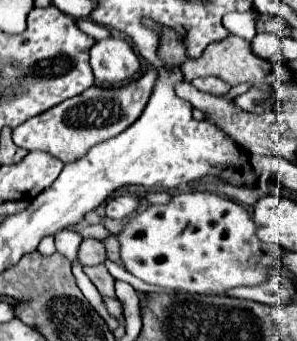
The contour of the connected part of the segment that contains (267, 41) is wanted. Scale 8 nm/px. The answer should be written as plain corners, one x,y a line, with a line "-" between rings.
269,32
255,34
255,38
251,40
251,46
253,46
253,52
261,58
271,58
281,52
281,40

